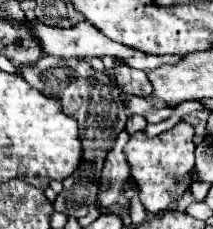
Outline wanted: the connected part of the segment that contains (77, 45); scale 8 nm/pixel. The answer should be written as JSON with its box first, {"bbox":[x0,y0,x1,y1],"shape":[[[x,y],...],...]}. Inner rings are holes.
{"bbox":[33,22,183,70],"shape":[[[33,22],[33,30],[37,30],[37,38],[41,38],[41,46],[45,48],[45,54],[51,56],[59,56],[59,58],[93,58],[93,56],[115,56],[119,60],[127,60],[129,66],[133,68],[141,68],[141,70],[153,70],[159,68],[163,64],[179,64],[179,60],[183,58],[181,54],[177,56],[151,56],[151,54],[143,54],[141,50],[129,48],[125,44],[113,42],[109,38],[105,38],[95,26],[89,26],[89,22],[79,22],[73,28],[53,28],[53,26],[45,26],[41,22]]]}

